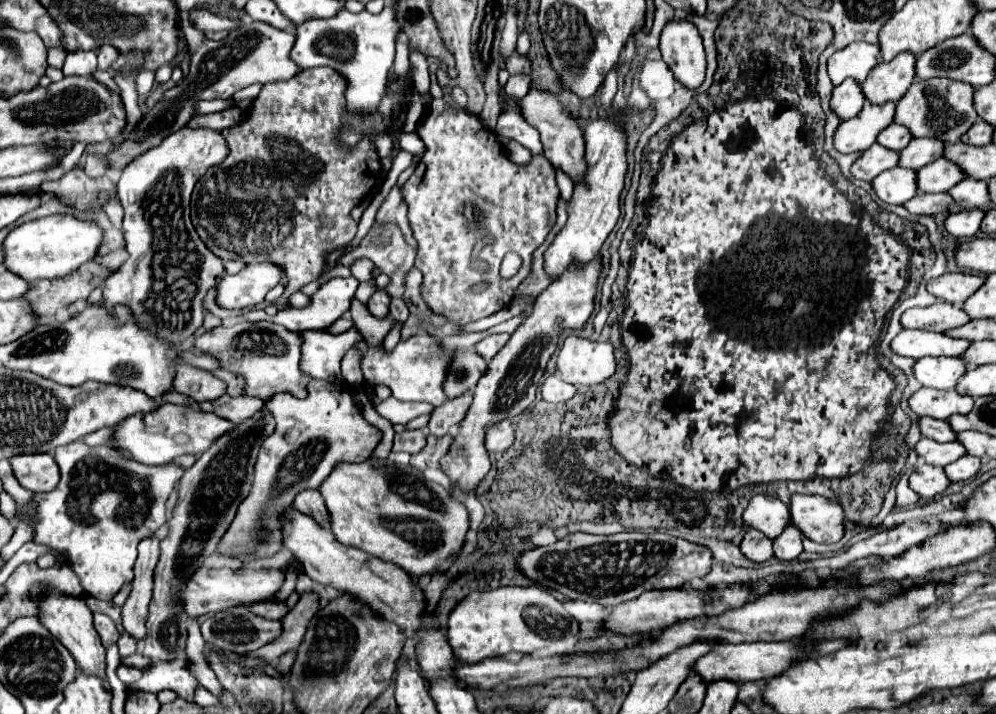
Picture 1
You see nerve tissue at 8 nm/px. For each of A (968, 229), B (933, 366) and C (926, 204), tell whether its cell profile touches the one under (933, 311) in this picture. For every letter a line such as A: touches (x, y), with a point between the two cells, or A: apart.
A: apart
B: apart
C: apart

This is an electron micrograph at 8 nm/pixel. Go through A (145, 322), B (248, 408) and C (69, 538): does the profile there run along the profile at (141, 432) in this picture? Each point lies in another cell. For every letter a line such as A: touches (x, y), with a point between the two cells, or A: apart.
A: apart
B: touches (216, 414)
C: touches (150, 464)

